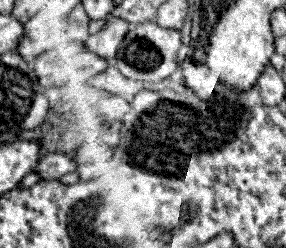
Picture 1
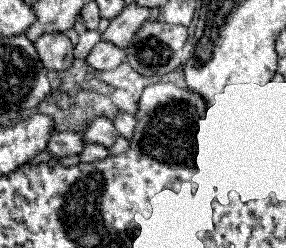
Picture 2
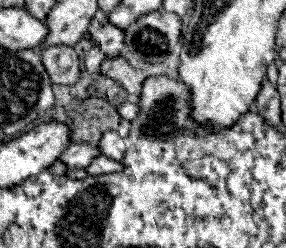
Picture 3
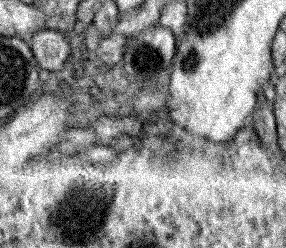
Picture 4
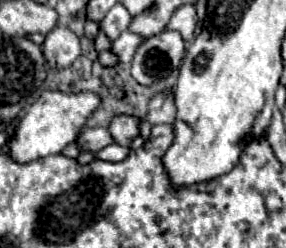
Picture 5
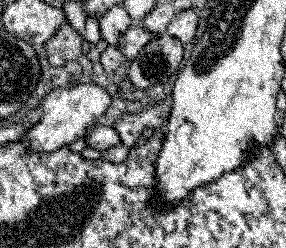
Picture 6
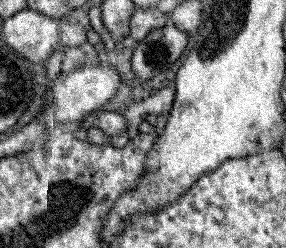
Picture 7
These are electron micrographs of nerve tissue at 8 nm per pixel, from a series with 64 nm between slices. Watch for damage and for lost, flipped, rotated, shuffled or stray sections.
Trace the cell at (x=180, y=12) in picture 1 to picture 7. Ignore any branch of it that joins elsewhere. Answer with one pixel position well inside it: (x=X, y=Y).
(x=188, y=16)

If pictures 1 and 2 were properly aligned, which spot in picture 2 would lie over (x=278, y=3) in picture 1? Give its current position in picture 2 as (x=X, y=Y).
(x=277, y=21)

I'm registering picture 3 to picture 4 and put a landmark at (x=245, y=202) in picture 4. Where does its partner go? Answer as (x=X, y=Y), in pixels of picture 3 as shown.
(x=232, y=191)

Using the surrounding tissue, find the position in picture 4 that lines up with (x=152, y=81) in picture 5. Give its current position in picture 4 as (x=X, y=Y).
(x=143, y=81)

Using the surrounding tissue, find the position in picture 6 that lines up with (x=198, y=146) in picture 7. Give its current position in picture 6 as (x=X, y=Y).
(x=195, y=161)

